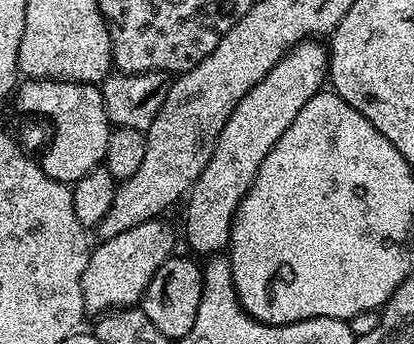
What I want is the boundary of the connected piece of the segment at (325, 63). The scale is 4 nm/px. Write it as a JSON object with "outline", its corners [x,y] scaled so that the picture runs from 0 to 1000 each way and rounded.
{"outline":[[[754,110],[700,140],[669,192],[659,192],[659,203],[650,203],[650,215],[640,215],[640,227],[630,227],[630,238],[621,238],[582,297],[572,297],[563,331],[553,331],[553,355],[543,355],[534,390],[519,404],[514,448],[495,494],[486,494],[447,581],[442,674],[473,747],[536,735],[556,712],[568,613],[611,541],[611,517],[621,517],[640,448],[650,448],[679,390],[698,378],[708,343],[727,331],[727,308],[783,253],[795,221],[795,151],[771,128],[778,125]]]}

